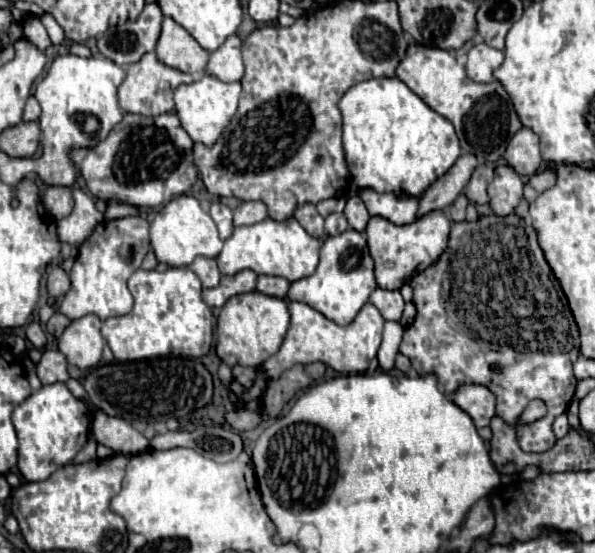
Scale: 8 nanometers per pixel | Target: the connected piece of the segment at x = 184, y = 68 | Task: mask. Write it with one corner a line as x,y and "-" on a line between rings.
164,18
162,34
156,44
156,56
170,68
186,74
202,74
208,62
208,52
172,18

